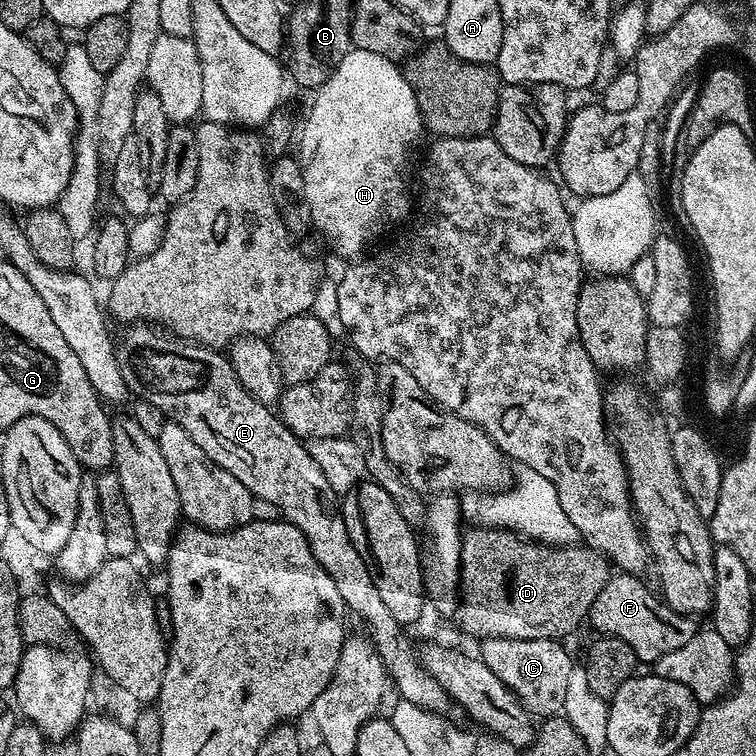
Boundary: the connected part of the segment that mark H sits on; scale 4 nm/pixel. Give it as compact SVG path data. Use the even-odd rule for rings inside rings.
M353 47L351 52L347 52L347 54L342 58L342 62L338 62L338 66L336 68L333 68L332 71L328 73L328 81L325 82L322 87L315 89L313 96L316 97L313 98L312 109L309 110L308 117L306 117L304 120L304 129L302 129L301 127L298 132L298 144L300 140L300 154L298 153L298 161L301 168L302 183L305 187L306 204L307 206L310 206L310 218L312 219L311 227L315 229L316 232L317 230L320 231L321 234L324 235L326 239L328 239L329 246L332 247L338 255L352 256L348 258L356 258L359 257L361 253L363 253L360 251L362 251L363 248L367 246L367 244L374 243L375 240L378 239L379 236L387 230L387 228L394 227L395 224L399 222L399 220L405 219L404 221L407 221L409 219L410 213L413 211L414 204L413 201L410 199L410 196L408 200L408 175L410 175L412 172L412 155L415 154L416 147L418 147L420 144L420 139L422 139L423 136L426 136L424 118L423 116L421 116L420 107L418 106L418 102L414 98L414 90L406 82L406 78L404 77L401 65L395 60L387 60L386 58L382 58L382 54L370 54L370 50L362 50L358 47Z

